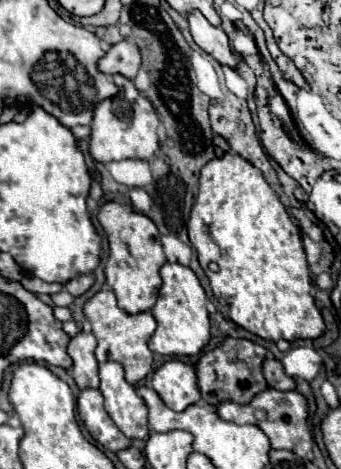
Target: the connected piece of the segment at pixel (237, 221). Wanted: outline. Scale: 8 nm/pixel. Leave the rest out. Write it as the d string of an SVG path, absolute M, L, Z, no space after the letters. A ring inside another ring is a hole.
M225 152L221 158L213 158L209 160L203 168L201 168L201 176L199 176L199 194L195 198L195 204L191 208L191 218L189 218L189 224L187 224L187 232L189 232L189 240L191 240L191 246L197 250L197 258L199 258L199 264L201 268L205 270L209 282L211 282L211 290L215 294L215 298L219 302L227 300L227 316L241 328L265 338L265 340L313 340L313 338L319 338L323 332L325 332L325 322L313 302L313 296L309 294L311 290L311 272L309 272L309 264L307 264L307 258L305 258L305 250L303 250L303 240L301 240L301 232L299 228L293 224L293 220L289 218L285 206L279 202L279 198L275 196L275 192L269 188L269 184L265 182L263 174L253 166L249 164L247 160L243 160L239 154L231 154L231 152ZM209 262L215 262L219 264L219 272L211 272L207 266Z

